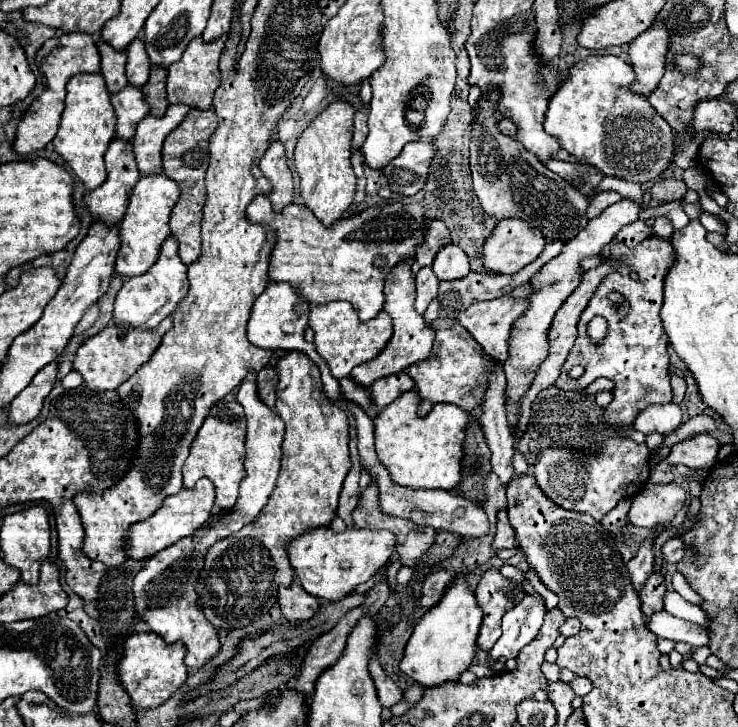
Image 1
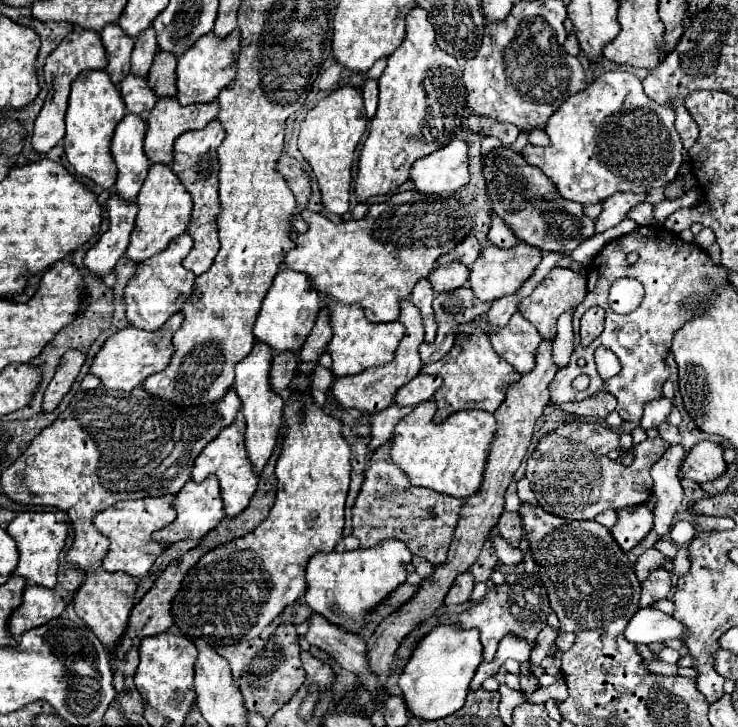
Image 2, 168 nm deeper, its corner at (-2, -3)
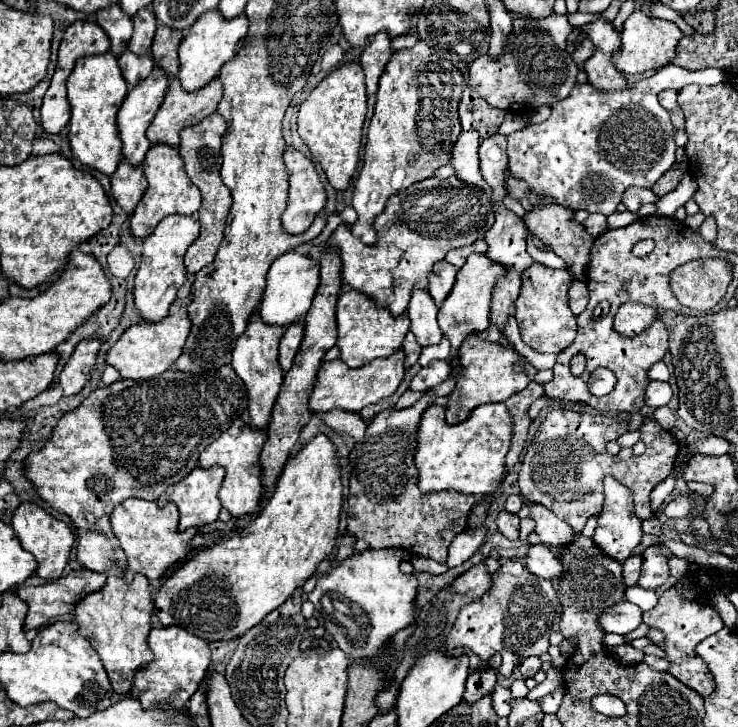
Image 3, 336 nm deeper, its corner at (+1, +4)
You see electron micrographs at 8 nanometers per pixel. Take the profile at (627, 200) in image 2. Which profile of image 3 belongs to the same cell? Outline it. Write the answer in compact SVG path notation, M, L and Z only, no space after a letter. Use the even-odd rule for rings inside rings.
M629 188L625 192L625 198L623 198L623 204L627 206L629 212L637 212L643 204L647 202L657 202L659 198L655 196L655 192L651 188Z

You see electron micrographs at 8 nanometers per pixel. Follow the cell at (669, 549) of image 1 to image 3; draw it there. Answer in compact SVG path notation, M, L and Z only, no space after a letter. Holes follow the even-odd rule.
M629 556L623 562L623 580L625 580L625 586L635 586L637 584L639 570L641 570L641 556Z

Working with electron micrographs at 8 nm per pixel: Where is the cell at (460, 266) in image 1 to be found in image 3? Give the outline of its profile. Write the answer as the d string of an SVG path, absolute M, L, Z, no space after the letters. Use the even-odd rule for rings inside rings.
M445 260L439 262L439 264L431 270L427 292L429 292L429 296L433 298L433 302L435 302L437 306L441 306L443 300L447 298L447 294L451 292L453 284L455 284L455 276L457 276L457 268L451 266L451 264L445 262Z

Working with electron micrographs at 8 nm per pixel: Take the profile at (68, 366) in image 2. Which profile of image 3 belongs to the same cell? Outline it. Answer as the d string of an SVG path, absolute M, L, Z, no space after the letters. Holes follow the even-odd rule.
M87 338L75 348L73 356L69 358L59 376L59 384L65 396L81 392L83 386L91 380L91 370L97 364L97 354L101 350L101 344L103 340L99 338Z

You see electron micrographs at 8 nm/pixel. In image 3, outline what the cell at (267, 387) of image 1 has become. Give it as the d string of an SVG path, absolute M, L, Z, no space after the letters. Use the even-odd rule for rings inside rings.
M293 322L289 324L289 328L285 328L285 334L281 338L281 344L279 344L279 364L281 368L287 372L293 364L293 358L297 354L297 348L303 340L303 322Z

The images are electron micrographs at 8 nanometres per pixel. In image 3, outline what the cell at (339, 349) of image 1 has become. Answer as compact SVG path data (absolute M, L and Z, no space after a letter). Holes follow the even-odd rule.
M349 290L343 292L337 302L337 328L339 328L337 346L341 348L341 360L347 362L351 368L361 368L375 358L393 356L403 346L405 336L409 332L409 318L407 316L393 318L389 310L379 306L375 300L367 298L367 294Z

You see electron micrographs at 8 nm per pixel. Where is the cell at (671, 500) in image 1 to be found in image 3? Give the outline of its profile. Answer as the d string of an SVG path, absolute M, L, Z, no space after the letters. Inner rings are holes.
M611 476L605 478L605 506L603 506L603 512L599 516L599 522L597 522L597 528L595 528L595 534L593 534L593 544L609 558L617 560L617 562L625 562L633 548L641 542L641 520L635 516L634 502L631 491L625 486L611 486Z

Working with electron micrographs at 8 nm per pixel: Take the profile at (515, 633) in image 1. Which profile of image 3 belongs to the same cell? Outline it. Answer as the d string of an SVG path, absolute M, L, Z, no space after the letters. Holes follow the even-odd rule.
M477 670L477 672L471 672L469 678L467 678L467 690L463 694L463 700L465 702L477 702L481 700L483 696L491 694L493 688L495 688L495 682L497 682L497 672L495 670Z

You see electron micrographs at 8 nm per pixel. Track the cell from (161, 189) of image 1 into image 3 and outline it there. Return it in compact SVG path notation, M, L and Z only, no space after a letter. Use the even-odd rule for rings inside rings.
M169 144L151 146L147 152L147 158L143 162L143 168L145 168L145 176L149 180L149 186L147 186L141 202L137 204L135 212L131 214L131 220L129 220L131 232L135 238L147 238L165 216L171 216L171 214L193 216L201 206L199 188L185 174L183 158L179 156L177 148L173 148Z

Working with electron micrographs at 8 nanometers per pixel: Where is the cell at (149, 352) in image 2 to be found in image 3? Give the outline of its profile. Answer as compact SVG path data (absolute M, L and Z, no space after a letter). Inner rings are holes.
M191 294L177 298L169 310L169 314L161 322L141 322L125 330L121 340L109 350L107 364L115 366L123 378L129 380L141 380L141 378L153 378L157 374L163 374L167 368L175 364L175 360L183 352L183 344L191 330L191 320L187 306L191 304Z

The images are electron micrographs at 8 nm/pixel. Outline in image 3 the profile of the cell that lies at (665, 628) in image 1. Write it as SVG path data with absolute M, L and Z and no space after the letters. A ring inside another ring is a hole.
M619 602L611 608L607 608L603 614L597 616L597 624L603 632L613 632L613 634L627 634L635 630L643 620L641 620L641 608L631 604L631 602Z

